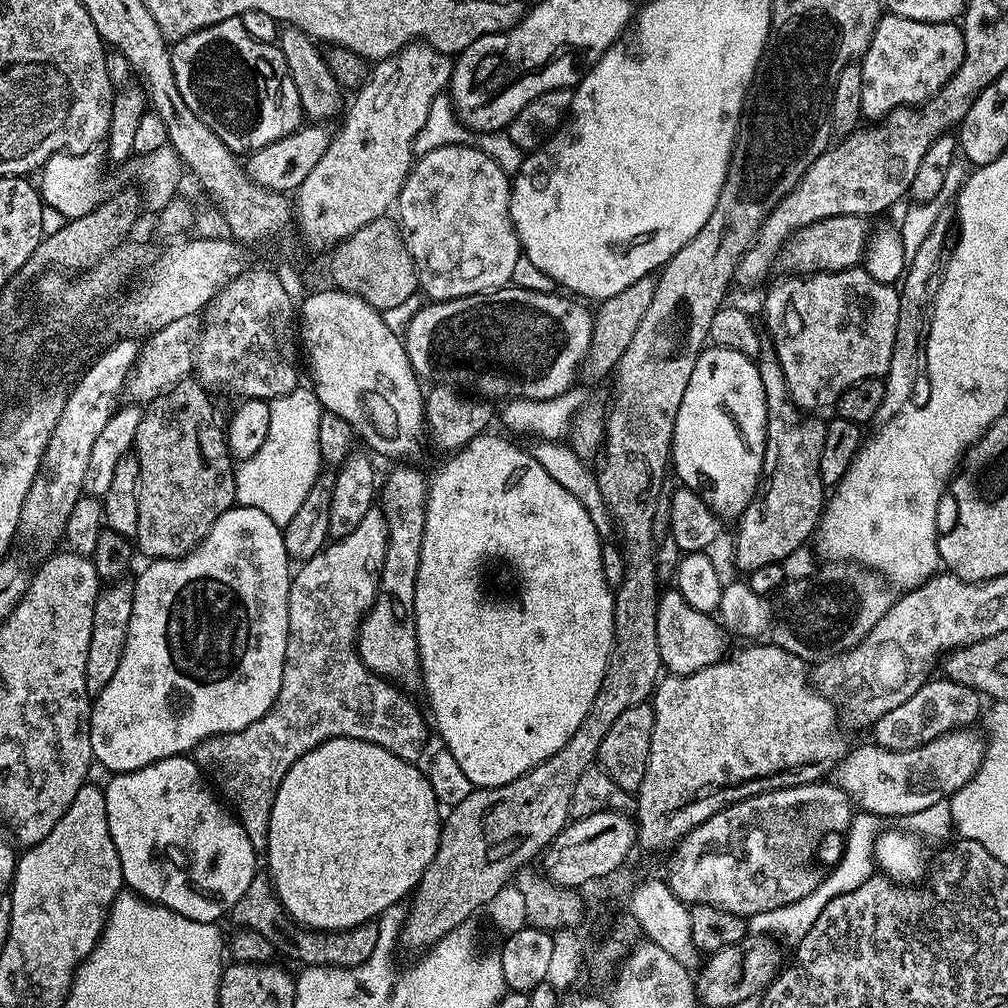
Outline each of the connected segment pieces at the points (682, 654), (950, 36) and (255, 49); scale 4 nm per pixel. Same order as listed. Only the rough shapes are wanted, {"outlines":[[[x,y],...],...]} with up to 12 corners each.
{"outlines":[[[680,591],[659,597],[660,663],[694,674],[725,659],[729,640]],[[881,15],[862,113],[929,100],[962,66],[959,23]],[[243,19],[175,41],[186,106],[231,152],[301,127],[276,44]]]}

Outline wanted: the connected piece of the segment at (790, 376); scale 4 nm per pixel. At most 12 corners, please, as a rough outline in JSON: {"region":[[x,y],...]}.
{"region":[[863,267],[764,300],[802,409],[888,374],[900,294]]}

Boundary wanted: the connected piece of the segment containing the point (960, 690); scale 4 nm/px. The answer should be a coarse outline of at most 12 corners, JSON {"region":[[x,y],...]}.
{"region":[[947,678],[882,714],[875,743],[914,750],[982,716],[982,697]]}

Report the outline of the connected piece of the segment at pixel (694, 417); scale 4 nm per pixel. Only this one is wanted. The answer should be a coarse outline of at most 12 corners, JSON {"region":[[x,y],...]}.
{"region":[[705,347],[670,464],[735,521],[762,483],[757,361]]}

